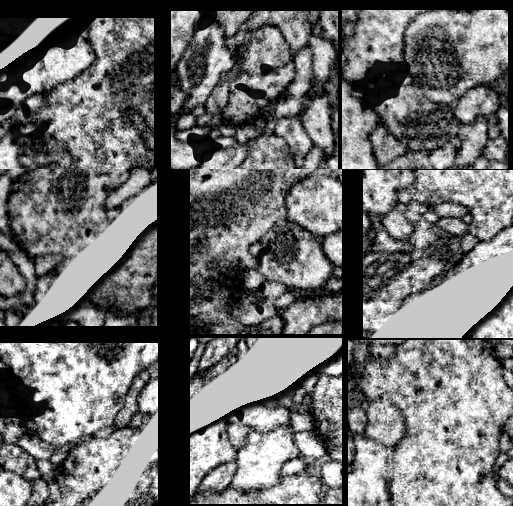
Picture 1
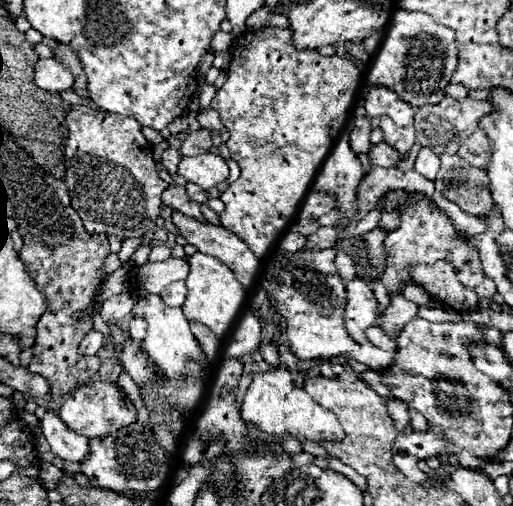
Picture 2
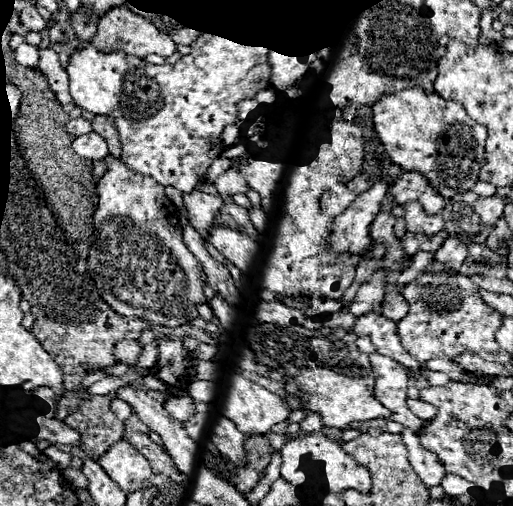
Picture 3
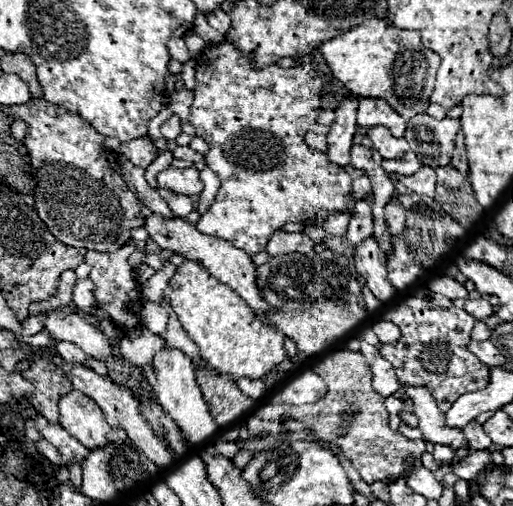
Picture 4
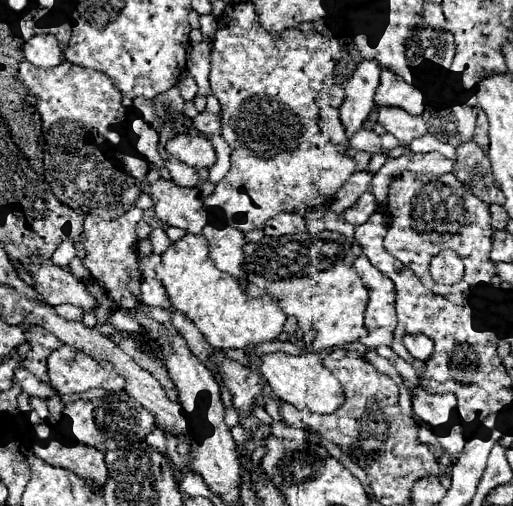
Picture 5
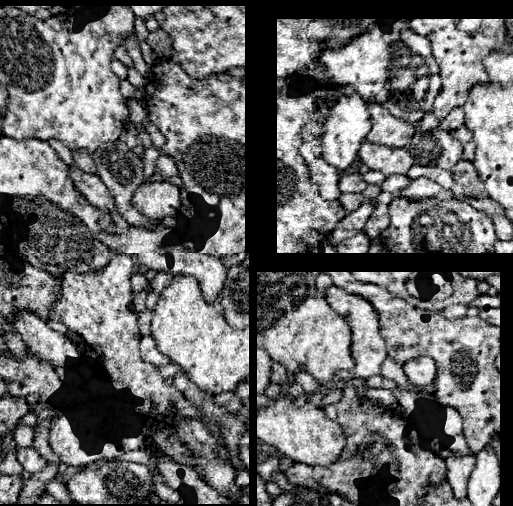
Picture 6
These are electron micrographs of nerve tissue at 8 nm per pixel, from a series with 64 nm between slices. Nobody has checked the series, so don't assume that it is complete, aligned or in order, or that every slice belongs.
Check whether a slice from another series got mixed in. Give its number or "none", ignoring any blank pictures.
none

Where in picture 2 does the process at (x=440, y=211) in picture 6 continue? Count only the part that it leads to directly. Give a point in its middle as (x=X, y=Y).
(x=414, y=242)

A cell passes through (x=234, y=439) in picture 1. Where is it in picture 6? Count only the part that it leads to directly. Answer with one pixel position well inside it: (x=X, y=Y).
(x=148, y=344)

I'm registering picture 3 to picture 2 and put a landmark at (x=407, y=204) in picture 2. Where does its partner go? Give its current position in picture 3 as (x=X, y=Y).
(x=425, y=287)

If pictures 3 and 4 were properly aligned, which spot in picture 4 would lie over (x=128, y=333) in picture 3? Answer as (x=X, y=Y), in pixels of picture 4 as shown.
(x=72, y=265)

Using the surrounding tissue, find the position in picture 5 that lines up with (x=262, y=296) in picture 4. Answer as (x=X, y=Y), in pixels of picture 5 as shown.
(x=253, y=276)

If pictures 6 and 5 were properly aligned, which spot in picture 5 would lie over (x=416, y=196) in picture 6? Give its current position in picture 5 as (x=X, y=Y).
(x=424, y=167)

